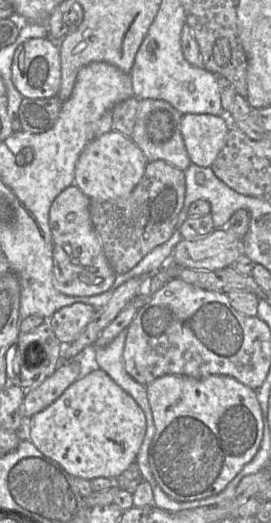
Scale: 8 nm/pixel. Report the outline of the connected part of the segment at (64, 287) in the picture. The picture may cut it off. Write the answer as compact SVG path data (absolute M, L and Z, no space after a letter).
M76 185L65 188L52 202L49 227L53 239L53 284L67 296L94 296L108 291L117 275L111 268L93 227L90 198Z

